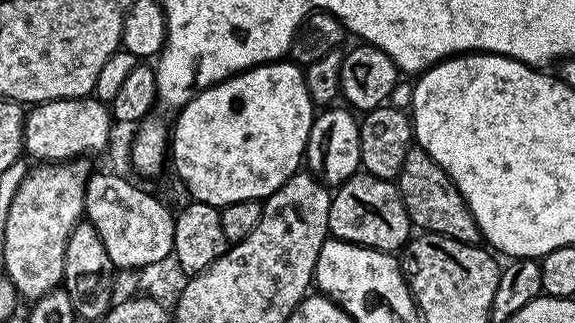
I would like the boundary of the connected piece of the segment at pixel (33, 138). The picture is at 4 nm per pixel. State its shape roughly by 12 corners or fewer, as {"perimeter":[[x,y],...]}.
{"perimeter":[[92,96],[38,102],[23,150],[41,164],[103,153],[110,107]]}

